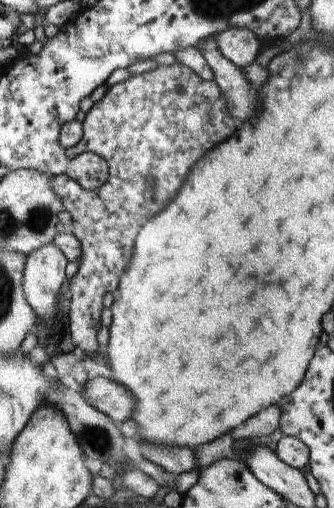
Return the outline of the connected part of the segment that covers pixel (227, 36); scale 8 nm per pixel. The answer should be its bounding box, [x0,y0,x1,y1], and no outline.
[215,27,262,69]

